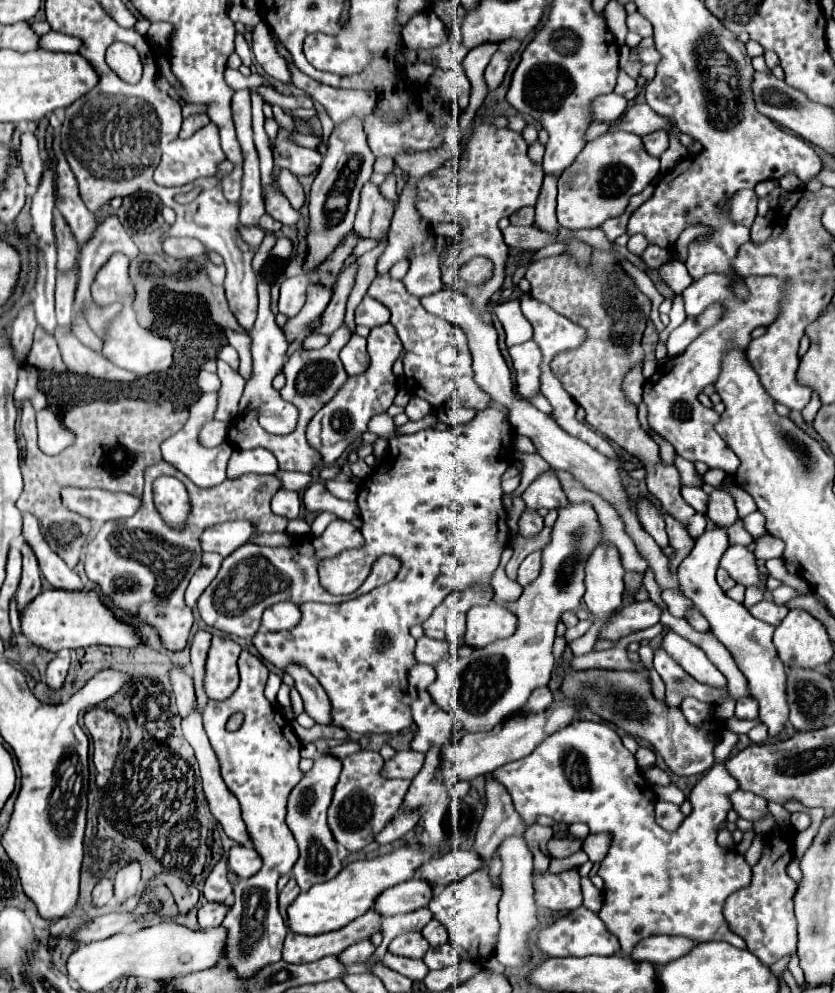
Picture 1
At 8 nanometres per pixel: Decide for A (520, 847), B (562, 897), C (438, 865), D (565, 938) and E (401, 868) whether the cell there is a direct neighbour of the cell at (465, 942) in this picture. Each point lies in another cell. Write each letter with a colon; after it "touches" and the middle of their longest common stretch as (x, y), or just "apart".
A: touches (497, 918)
B: apart
C: touches (457, 880)
D: apart
E: apart

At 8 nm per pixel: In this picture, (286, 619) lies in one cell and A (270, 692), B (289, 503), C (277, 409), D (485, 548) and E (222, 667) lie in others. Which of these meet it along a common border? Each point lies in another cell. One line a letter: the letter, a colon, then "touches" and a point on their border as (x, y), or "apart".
A: apart
B: apart
C: apart
D: touches (286, 629)
E: apart

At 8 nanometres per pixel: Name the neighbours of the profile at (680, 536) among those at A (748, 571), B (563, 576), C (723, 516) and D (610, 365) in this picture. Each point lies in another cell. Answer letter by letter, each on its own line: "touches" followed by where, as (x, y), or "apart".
A: apart
B: apart
C: apart
D: touches (676, 519)

